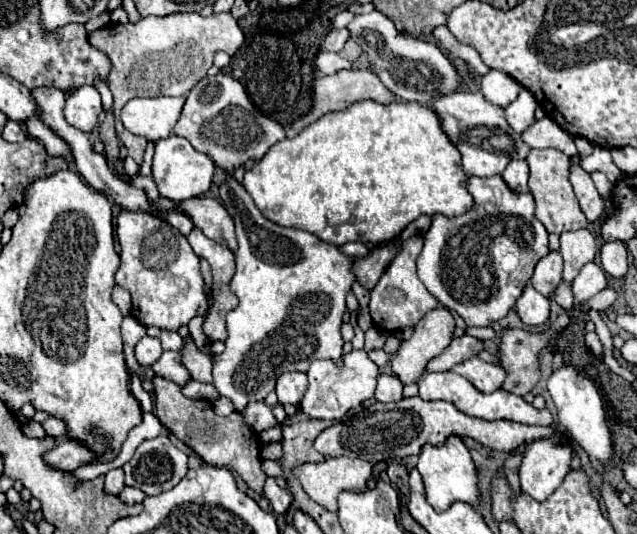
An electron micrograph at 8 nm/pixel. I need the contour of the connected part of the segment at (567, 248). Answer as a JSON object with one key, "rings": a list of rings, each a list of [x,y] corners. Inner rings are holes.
{"rings":[[[589,229],[561,233],[559,253],[563,255],[563,261],[565,261],[563,281],[571,283],[577,277],[577,273],[581,271],[581,267],[595,259],[595,253],[597,253],[595,237],[589,233]]]}

